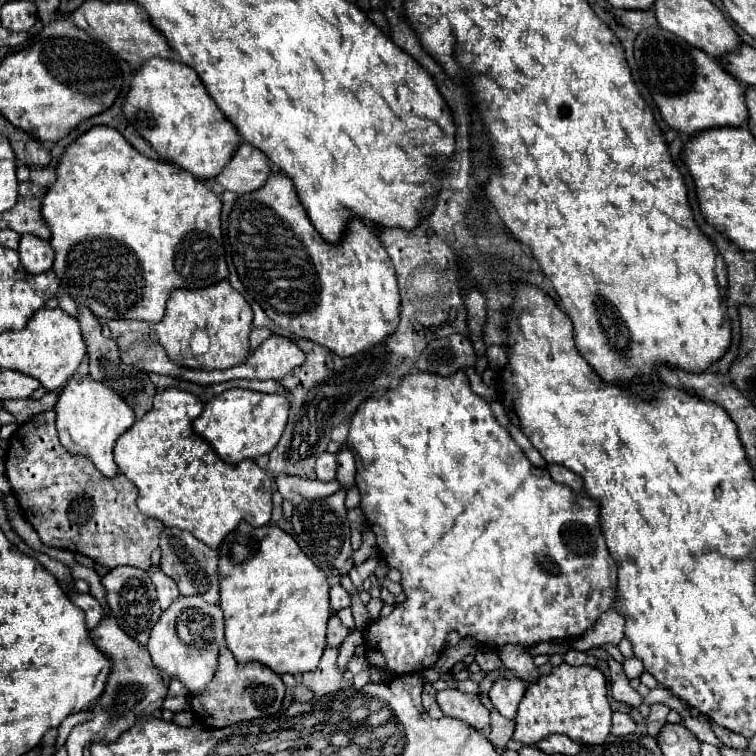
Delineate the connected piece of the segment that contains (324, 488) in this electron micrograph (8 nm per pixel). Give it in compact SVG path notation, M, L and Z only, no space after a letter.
M277 474L275 482L277 482L277 488L283 494L283 498L293 500L293 504L299 504L305 498L329 496L329 494L335 494L341 488L337 480L319 482L319 480L297 478L297 476L289 476L289 474Z

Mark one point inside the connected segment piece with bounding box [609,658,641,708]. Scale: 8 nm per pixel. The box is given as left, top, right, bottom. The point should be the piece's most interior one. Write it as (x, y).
(620, 690)

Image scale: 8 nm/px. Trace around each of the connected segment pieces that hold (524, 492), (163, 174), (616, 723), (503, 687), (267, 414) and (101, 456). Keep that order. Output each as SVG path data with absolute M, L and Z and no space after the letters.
M463 370L451 378L435 378L435 374L411 374L401 380L399 388L385 392L379 400L369 398L351 418L347 446L351 446L351 450L359 456L355 482L361 492L361 508L377 538L377 548L381 550L385 562L401 572L401 588L405 594L405 602L397 604L387 618L373 620L367 626L365 650L367 660L373 666L391 670L393 674L409 674L431 668L439 660L449 632L457 632L461 638L471 636L491 650L499 650L505 644L533 646L539 642L573 640L589 630L605 610L615 606L617 564L609 556L605 534L599 526L599 502L587 494L573 492L565 484L553 482L545 468L535 468L511 438L509 430L497 422L489 402L471 390L469 378Z
M95 126L65 148L57 182L43 198L43 218L51 228L55 274L65 292L91 308L97 318L161 322L165 304L177 288L207 288L229 276L223 232L223 200L175 164L161 164L139 154L115 128Z
M613 712L611 734L615 734L615 736L627 736L627 734L633 734L633 732L635 732L635 722L631 720L631 716L623 714L623 712Z
M501 678L501 680L495 680L493 688L489 690L489 698L501 716L513 720L525 690L527 690L527 684L521 682L519 678Z
M229 388L205 402L203 412L195 418L193 430L203 436L215 452L229 464L237 464L259 454L269 454L279 442L289 414L289 400L279 394L267 394L247 388Z
M73 376L63 388L55 412L57 412L57 430L63 446L69 452L91 458L99 472L103 472L107 478L113 478L117 472L113 460L113 446L117 438L133 426L135 422L133 408L113 388L89 376Z

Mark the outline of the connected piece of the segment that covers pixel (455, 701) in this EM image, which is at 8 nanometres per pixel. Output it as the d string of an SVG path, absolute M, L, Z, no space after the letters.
M441 690L437 692L437 704L445 716L463 720L475 730L489 728L489 710L479 702L477 694L465 694L459 690Z

